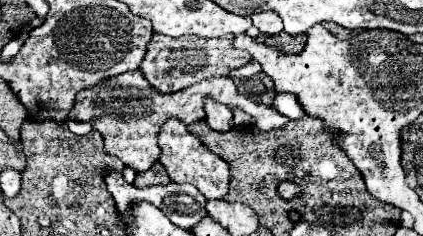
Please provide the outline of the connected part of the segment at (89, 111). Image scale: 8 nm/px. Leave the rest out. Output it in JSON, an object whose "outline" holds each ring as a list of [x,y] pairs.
{"outline":[[[124,72],[122,76],[112,76],[110,80],[102,80],[98,86],[80,90],[76,94],[76,104],[70,110],[70,120],[82,120],[92,122],[96,130],[104,136],[106,142],[106,154],[120,158],[126,166],[134,168],[136,172],[148,170],[160,156],[160,148],[156,144],[158,128],[166,122],[170,116],[178,116],[184,124],[192,124],[204,118],[204,104],[202,100],[206,96],[212,96],[216,102],[230,106],[238,106],[244,112],[252,116],[252,124],[260,128],[260,132],[270,132],[276,128],[282,128],[288,120],[284,114],[270,112],[268,106],[256,104],[242,94],[238,94],[234,82],[230,78],[214,78],[214,80],[202,80],[190,88],[184,88],[174,94],[160,94],[146,84],[142,72]]]}

